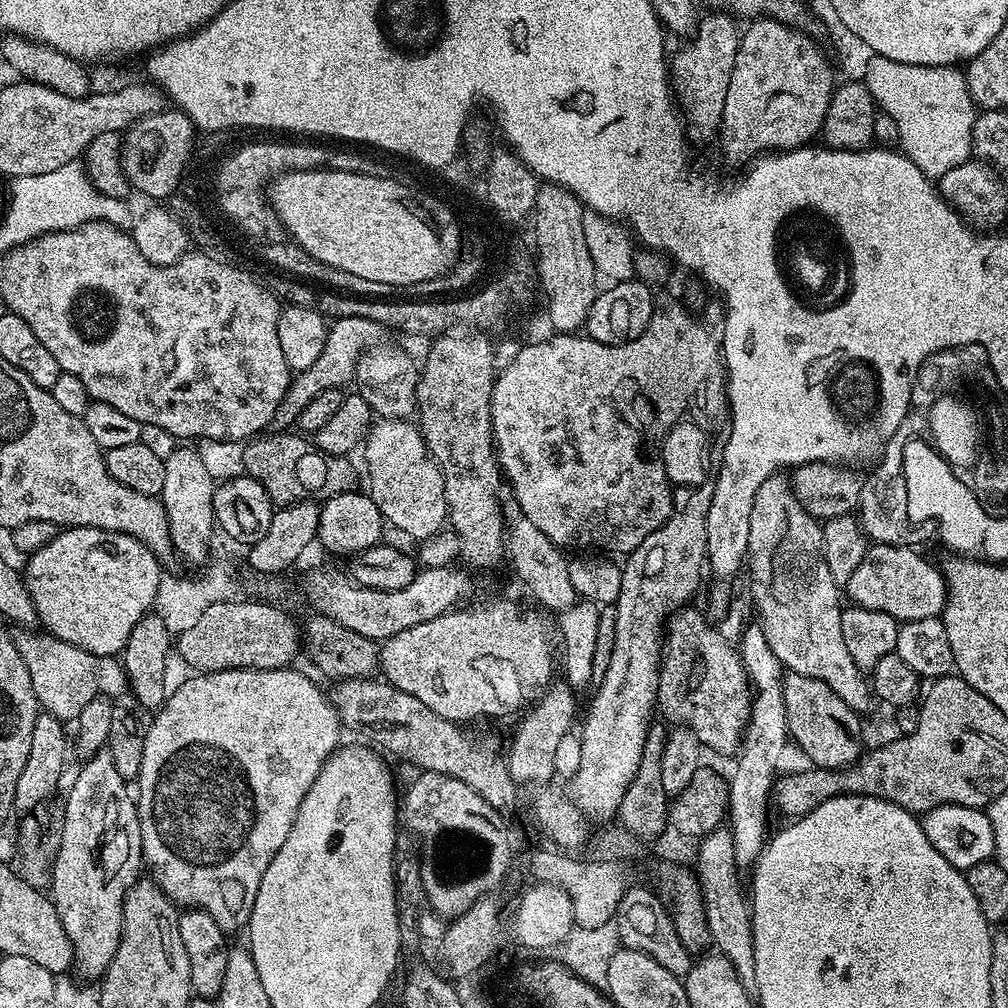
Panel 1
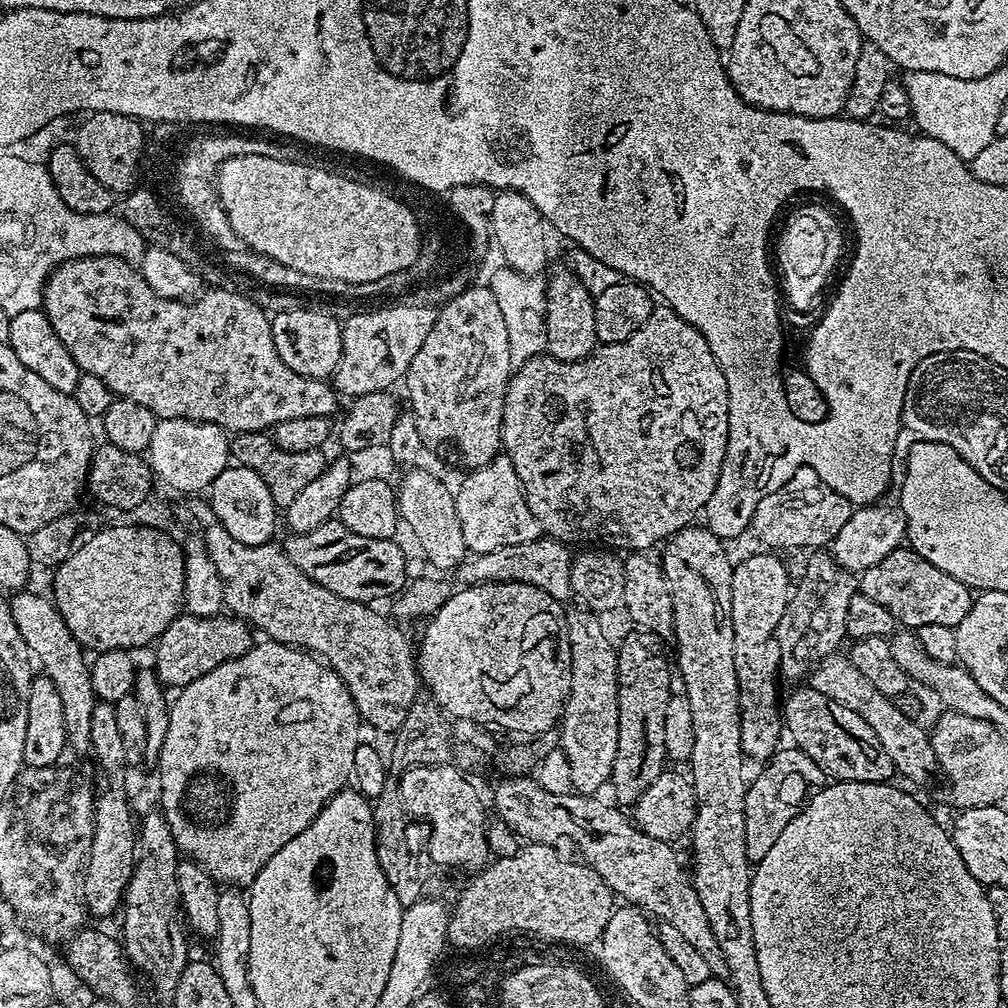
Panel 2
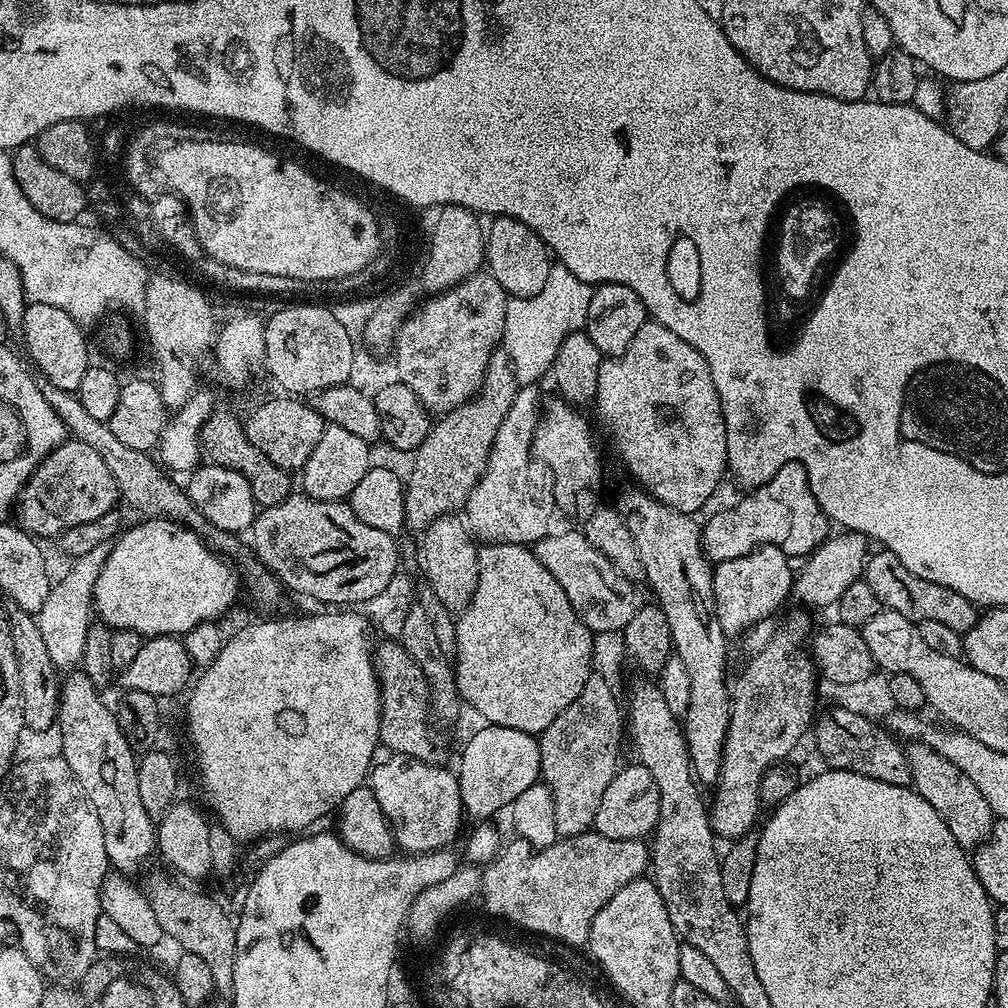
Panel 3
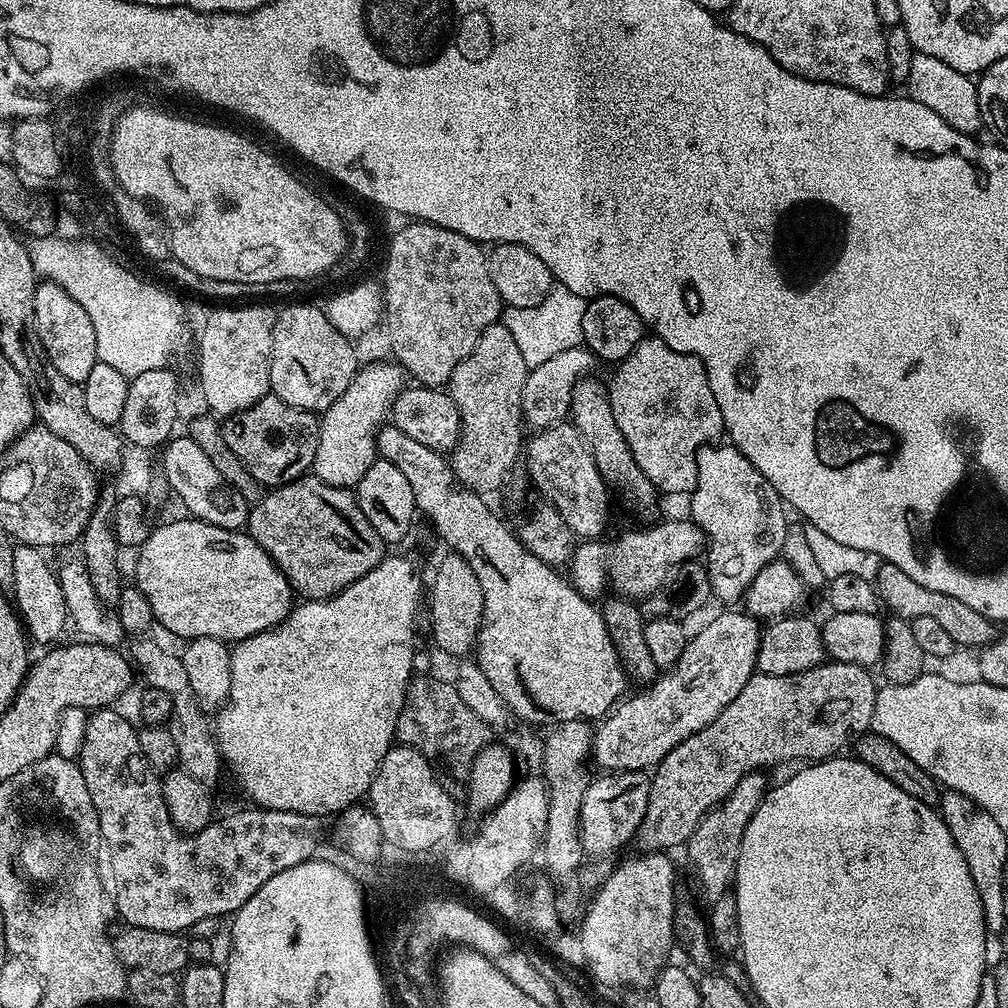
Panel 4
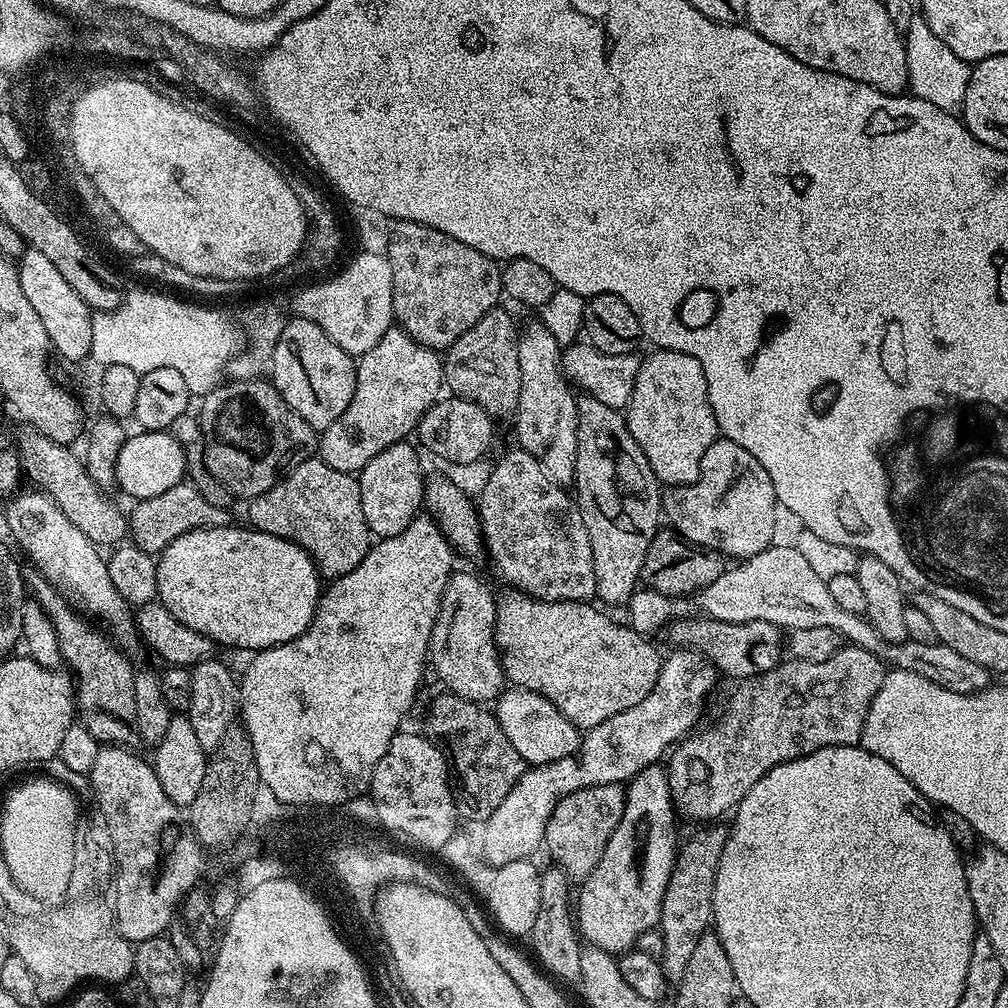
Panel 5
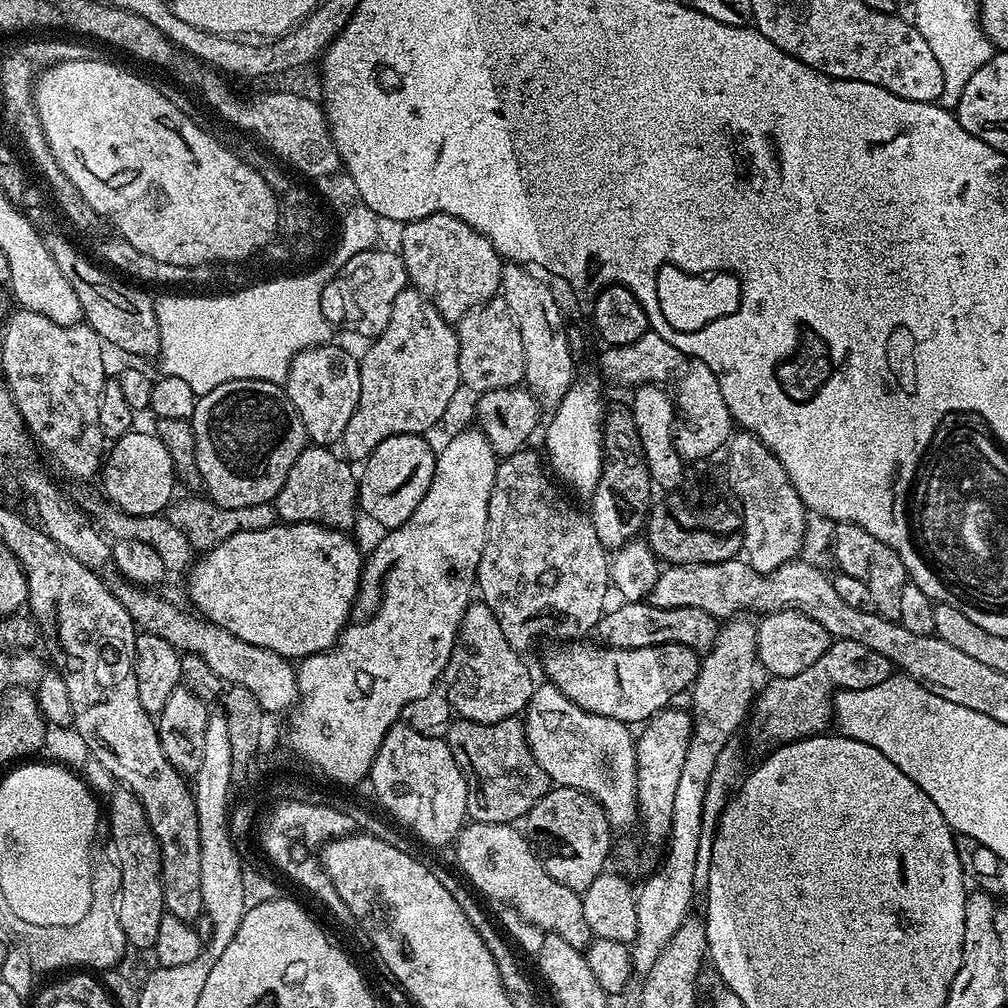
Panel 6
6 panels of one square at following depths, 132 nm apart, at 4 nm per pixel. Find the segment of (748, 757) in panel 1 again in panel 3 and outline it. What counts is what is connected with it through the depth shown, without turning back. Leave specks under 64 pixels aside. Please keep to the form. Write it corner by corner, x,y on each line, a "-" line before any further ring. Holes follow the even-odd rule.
763,544
750,554
723,560
721,564
713,567
714,606
725,637
746,633
748,628
759,620
771,617
773,615
771,612
780,607
784,599
789,599
794,568
792,570
788,564
791,563
786,553
770,544

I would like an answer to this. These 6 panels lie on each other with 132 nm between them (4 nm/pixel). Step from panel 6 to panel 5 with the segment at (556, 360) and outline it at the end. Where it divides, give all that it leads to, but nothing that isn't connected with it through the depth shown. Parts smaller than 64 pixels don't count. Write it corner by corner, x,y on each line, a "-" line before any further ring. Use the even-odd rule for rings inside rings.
539,322
523,325
518,342
520,393
514,413
516,436
523,448
546,470
553,482
571,485
575,478
575,456
578,446
579,414
576,412
577,393
562,371
562,346

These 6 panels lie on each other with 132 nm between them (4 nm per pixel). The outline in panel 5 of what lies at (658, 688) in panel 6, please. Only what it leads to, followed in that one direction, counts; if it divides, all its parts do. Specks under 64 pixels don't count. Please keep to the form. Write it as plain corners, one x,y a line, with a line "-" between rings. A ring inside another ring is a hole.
508,590
504,597
501,595
496,601
496,645
500,648
500,664
504,667
505,677
515,687
529,688
542,694
550,702
554,702
554,706
558,706
558,710
562,710
562,714
566,714
566,718
570,718
570,722
581,730
594,728
608,718
614,717
614,714
621,714
622,711
637,705
642,698
646,698
650,690
654,689
662,663
662,653
660,654
651,644
653,641
649,637
641,632
635,632
627,623
615,624
606,613
599,612
594,605
596,604
582,600
539,600
528,596
525,592
515,590

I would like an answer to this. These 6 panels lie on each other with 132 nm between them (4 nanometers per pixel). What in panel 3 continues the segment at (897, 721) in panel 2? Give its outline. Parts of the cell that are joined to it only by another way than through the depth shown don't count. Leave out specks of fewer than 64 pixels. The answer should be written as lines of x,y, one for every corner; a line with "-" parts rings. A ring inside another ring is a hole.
923,742
909,744
906,751
912,775
911,787
922,798
926,798
926,802
930,802
934,810
938,810
950,834
954,834
954,838
964,849
975,850
991,836
994,823
990,806
986,798
982,798
982,790
978,790
978,786
974,786
974,782
970,782
970,778
966,778
966,774
962,774
962,770
958,770
954,762
950,762
950,758
942,758
938,750

